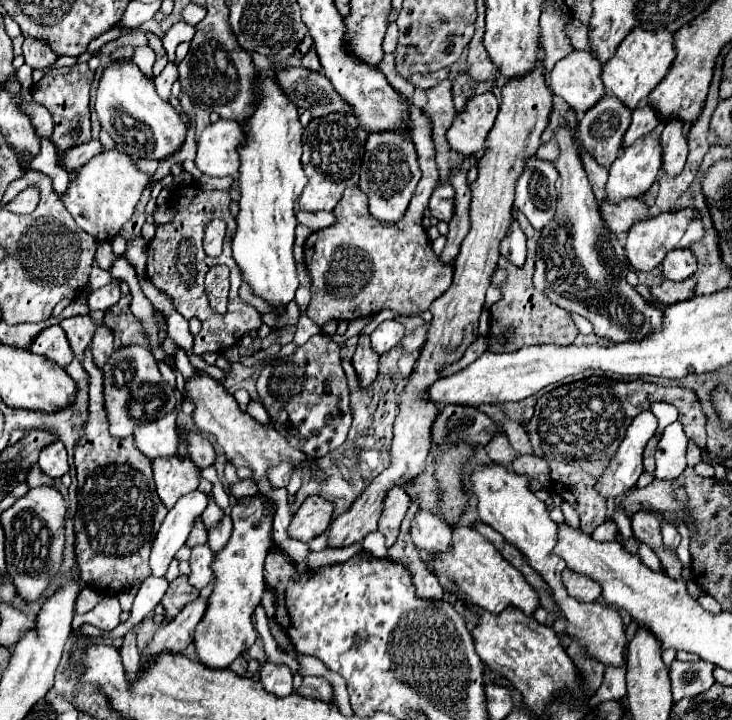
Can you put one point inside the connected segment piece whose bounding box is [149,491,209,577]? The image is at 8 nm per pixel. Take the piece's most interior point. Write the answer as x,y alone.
180,520

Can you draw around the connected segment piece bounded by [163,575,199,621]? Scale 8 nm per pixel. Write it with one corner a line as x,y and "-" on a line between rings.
179,575
175,581
169,583
169,591
165,593
163,599
163,607
165,607
165,619
173,619
181,607
185,607
187,603
195,601
199,597
199,591
195,587
189,585
187,575

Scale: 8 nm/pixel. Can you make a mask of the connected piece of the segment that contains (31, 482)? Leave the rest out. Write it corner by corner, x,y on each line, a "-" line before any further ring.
33,465
33,467
29,469
29,473
27,473
27,485
29,485
29,487
53,485
53,479
51,479
49,475
45,475
45,473
41,471
41,467
39,467
39,465

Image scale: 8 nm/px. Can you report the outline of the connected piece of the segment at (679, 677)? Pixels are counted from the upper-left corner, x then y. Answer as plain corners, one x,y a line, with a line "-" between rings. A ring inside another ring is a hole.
673,661
669,669
673,701
677,703
685,697
695,697
699,693
705,693
715,683
711,673
713,673
713,665
705,661
697,661
697,663

